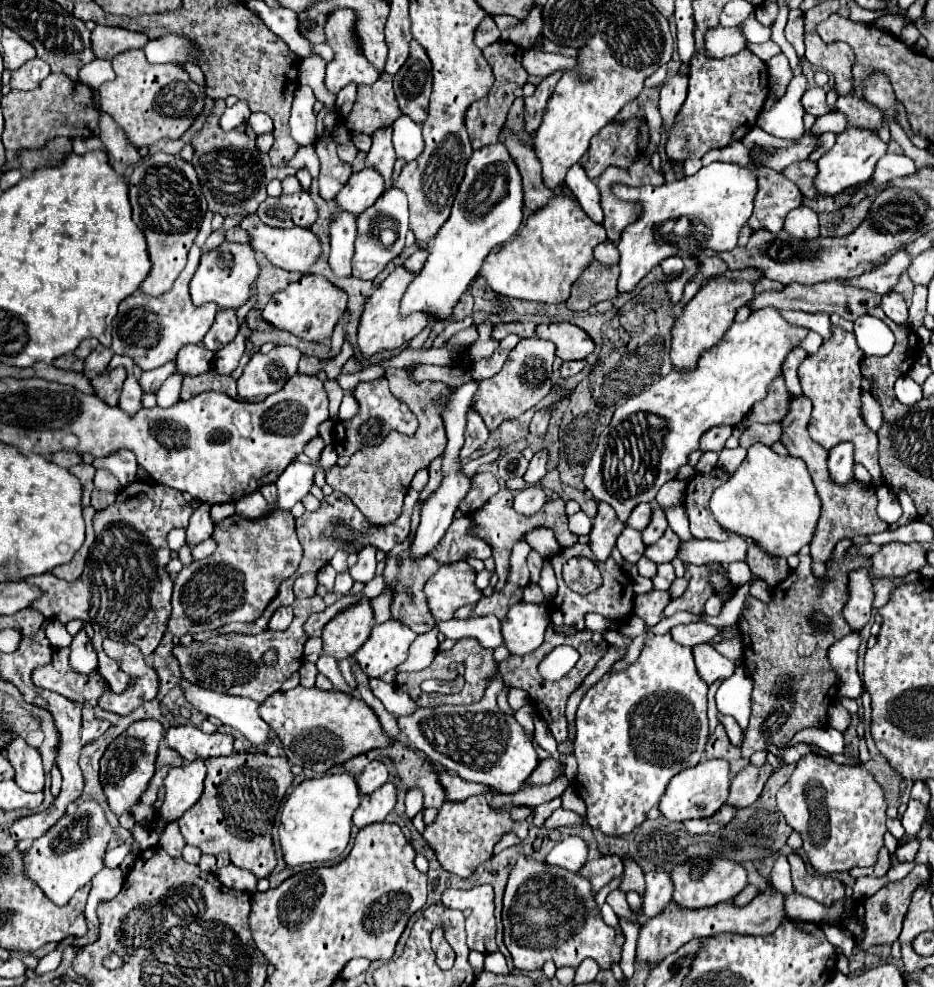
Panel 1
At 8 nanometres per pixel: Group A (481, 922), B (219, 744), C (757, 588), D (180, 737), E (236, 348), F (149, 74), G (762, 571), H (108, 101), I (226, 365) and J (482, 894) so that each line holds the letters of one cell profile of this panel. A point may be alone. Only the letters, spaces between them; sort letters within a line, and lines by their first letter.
A J
B D
C
E I
F H
G

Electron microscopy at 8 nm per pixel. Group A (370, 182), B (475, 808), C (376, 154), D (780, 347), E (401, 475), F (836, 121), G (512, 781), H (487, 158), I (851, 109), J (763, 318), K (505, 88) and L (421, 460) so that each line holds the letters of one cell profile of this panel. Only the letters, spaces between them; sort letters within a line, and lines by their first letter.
A
B
C
D J
E L
F
G
H
I
K

